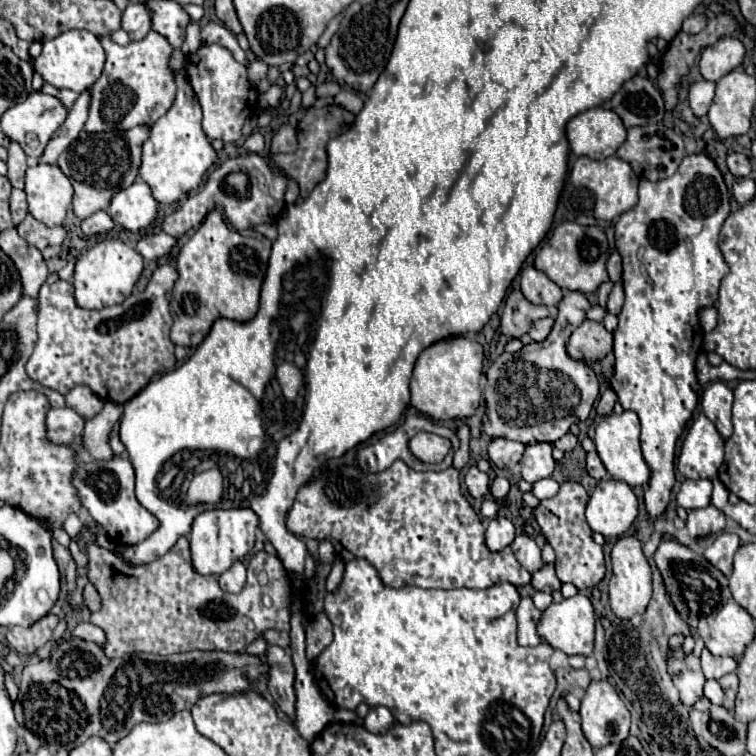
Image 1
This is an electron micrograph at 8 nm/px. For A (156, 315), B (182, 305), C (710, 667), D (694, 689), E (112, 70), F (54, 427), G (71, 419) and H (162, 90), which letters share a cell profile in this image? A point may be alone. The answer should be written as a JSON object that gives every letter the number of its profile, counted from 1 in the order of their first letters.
{"A":1,"B":2,"C":3,"D":4,"E":5,"F":6,"G":6,"H":5}

